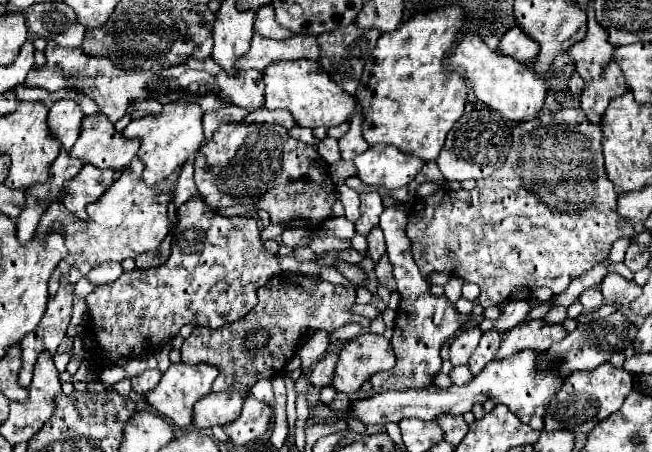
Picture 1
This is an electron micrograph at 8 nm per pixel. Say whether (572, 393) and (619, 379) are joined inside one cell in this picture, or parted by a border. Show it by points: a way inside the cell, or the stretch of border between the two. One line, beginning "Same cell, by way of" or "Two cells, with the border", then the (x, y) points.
Same cell, by way of (596, 392)

